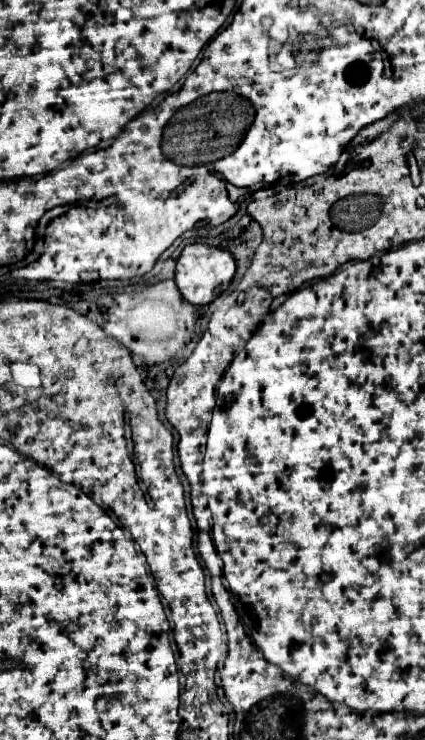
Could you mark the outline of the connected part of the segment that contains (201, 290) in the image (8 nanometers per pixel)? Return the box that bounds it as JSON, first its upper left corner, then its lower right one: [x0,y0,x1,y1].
[175,244,235,306]

